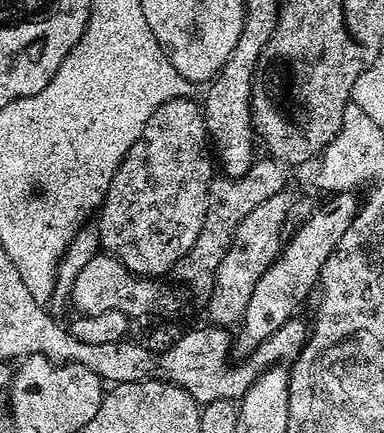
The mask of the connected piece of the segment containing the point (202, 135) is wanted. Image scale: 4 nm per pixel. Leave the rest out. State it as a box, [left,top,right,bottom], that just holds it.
[95,97,215,279]

